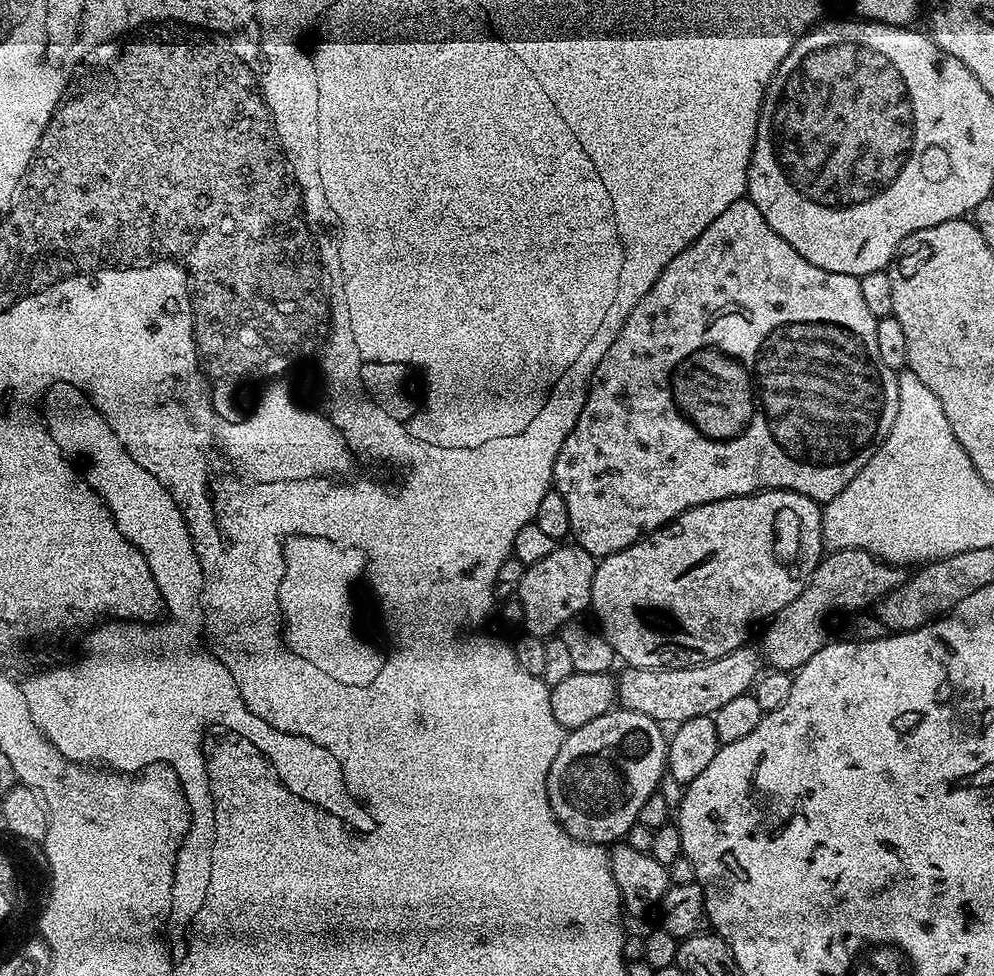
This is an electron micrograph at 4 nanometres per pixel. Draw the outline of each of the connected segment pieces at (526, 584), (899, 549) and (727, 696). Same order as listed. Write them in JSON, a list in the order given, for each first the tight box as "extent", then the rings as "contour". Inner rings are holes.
[{"extent":[518,546,598,637],"contour":[[[557,546],[554,554],[542,558],[542,562],[527,565],[524,569],[518,599],[522,602],[524,611],[523,631],[529,636],[555,637],[565,624],[584,614],[580,612],[589,611],[598,560],[585,548],[571,547]]]},{"extent":[823,370,978,566],"contour":[[[905,370],[898,376],[898,414],[894,426],[890,426],[890,434],[886,434],[870,462],[850,478],[850,486],[846,486],[846,490],[842,490],[842,494],[829,504],[823,505],[825,545],[832,550],[857,548],[885,564],[897,566],[923,566],[934,560],[943,560],[948,556],[948,548],[940,548],[940,544],[952,544],[952,496],[964,496],[964,476],[972,480],[972,476],[977,474],[978,470],[974,470],[966,450],[962,450],[958,438],[954,438],[950,422],[946,422],[942,402],[934,398],[930,386],[926,386],[922,378]]]},{"extent":[616,646,762,726],"contour":[[[745,646],[708,664],[691,668],[634,668],[625,667],[616,682],[616,698],[621,708],[646,714],[659,720],[661,725],[675,726],[690,718],[715,716],[726,702],[745,695],[755,685],[762,668],[756,665],[758,652]]]}]

